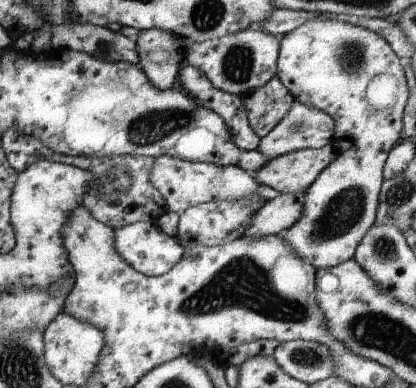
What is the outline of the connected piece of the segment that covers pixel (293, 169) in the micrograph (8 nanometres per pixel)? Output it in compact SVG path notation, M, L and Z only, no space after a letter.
M327 142L320 148L305 148L276 157L255 173L261 185L281 194L304 193L332 163L336 146Z

